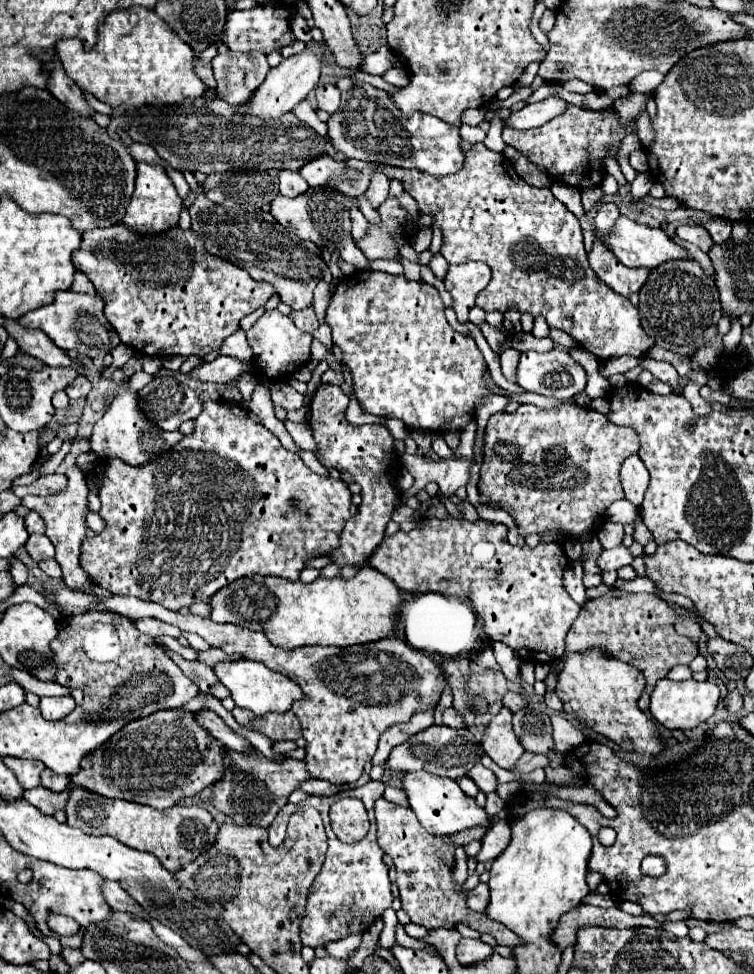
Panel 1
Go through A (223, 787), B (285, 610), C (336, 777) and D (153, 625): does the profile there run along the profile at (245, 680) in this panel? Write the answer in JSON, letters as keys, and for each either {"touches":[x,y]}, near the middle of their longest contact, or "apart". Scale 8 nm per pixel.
{"A":"apart","B":"apart","C":{"touches":[282,674]},"D":"apart"}

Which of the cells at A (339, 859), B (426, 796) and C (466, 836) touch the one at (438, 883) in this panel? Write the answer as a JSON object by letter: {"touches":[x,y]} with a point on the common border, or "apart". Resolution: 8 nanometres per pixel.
{"A":{"touches":[376,825]},"B":{"touches":[423,826]},"C":{"touches":[451,841]}}

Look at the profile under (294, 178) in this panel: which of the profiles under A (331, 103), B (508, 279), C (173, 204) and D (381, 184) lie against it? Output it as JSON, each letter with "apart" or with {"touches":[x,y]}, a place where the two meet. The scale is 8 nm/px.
{"A":"apart","B":{"touches":[303,178]},"C":"apart","D":"apart"}

